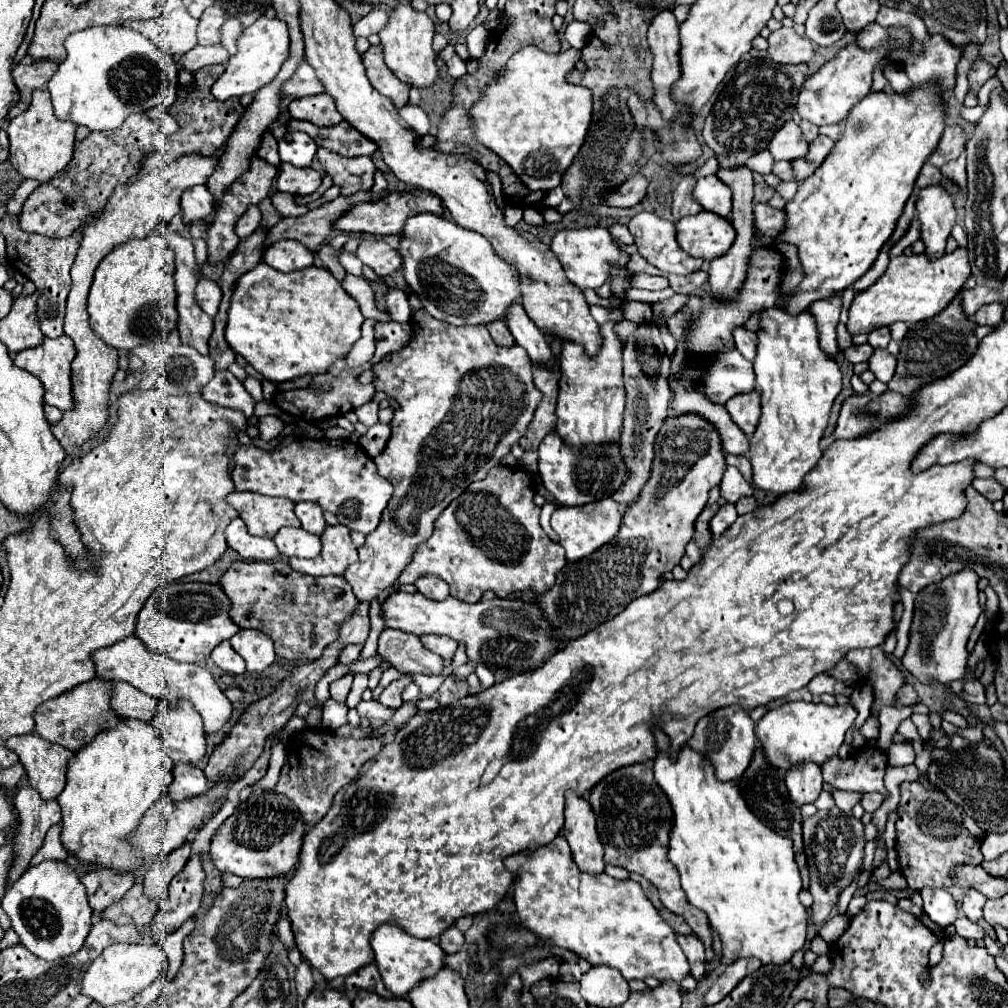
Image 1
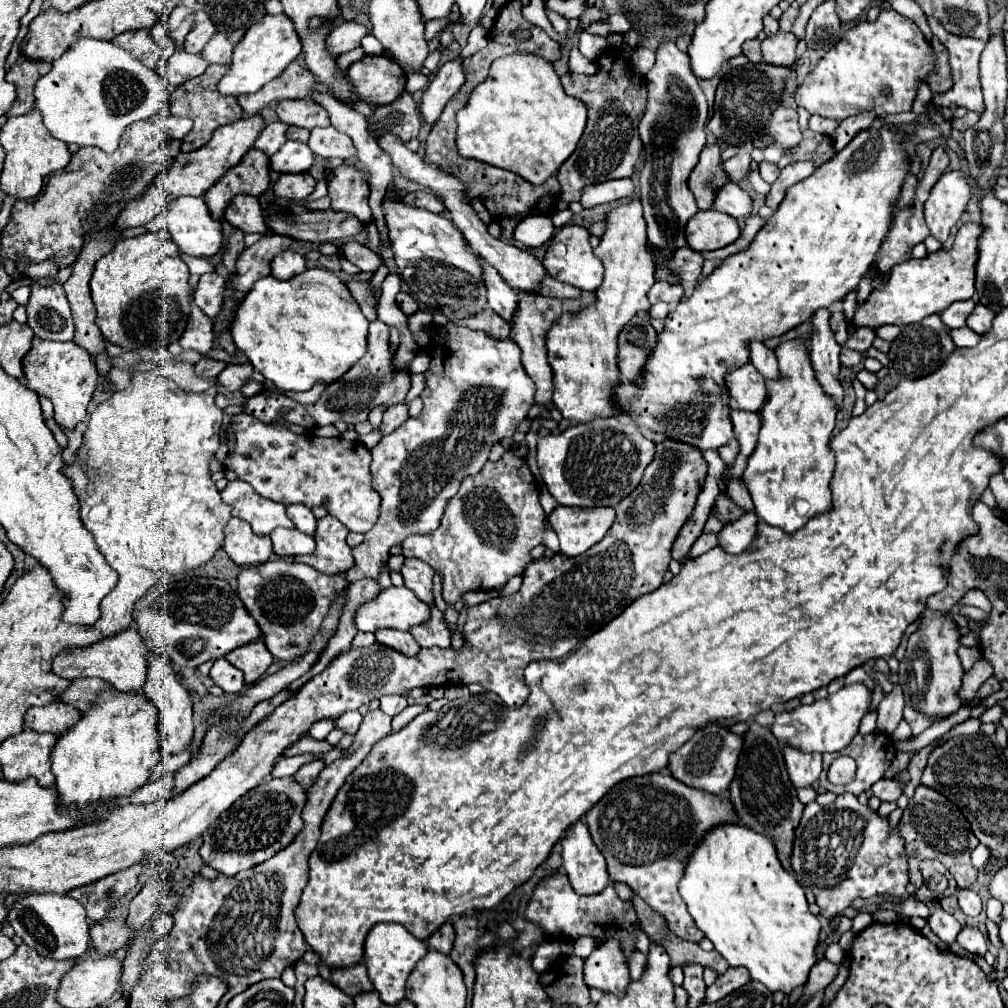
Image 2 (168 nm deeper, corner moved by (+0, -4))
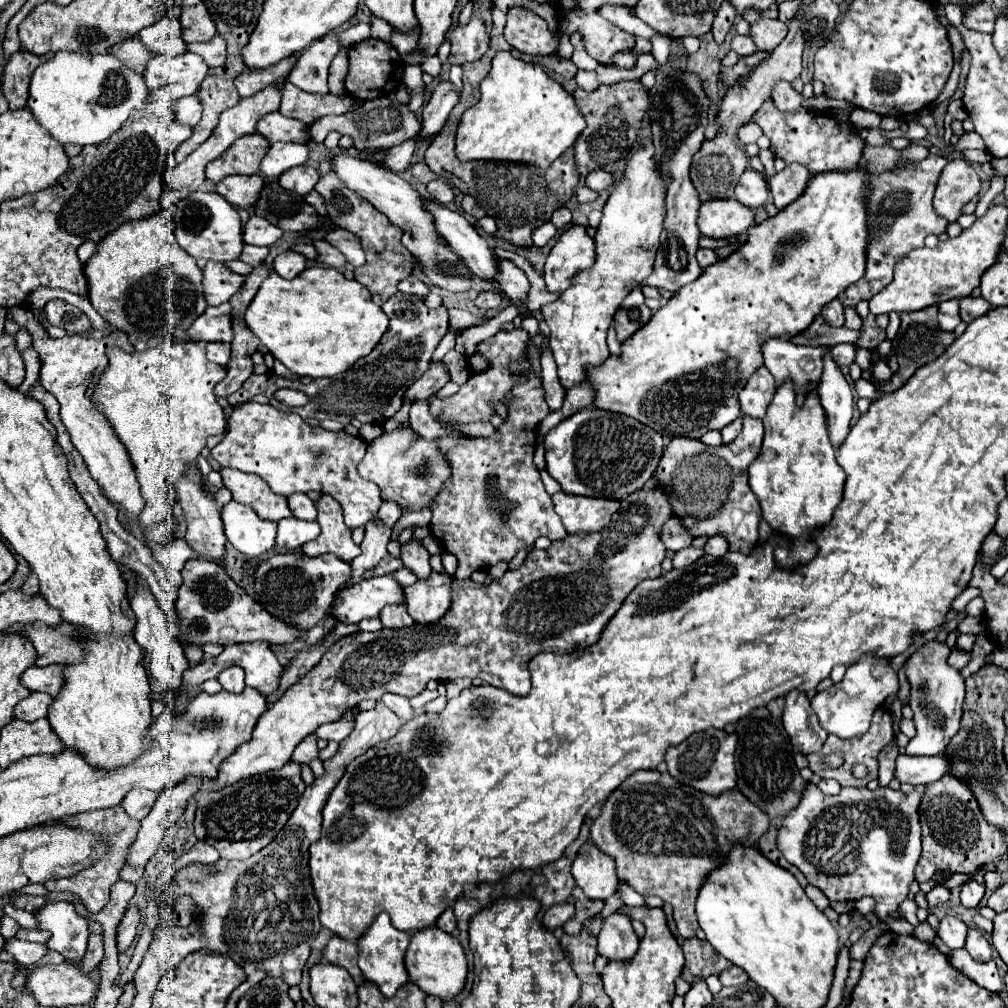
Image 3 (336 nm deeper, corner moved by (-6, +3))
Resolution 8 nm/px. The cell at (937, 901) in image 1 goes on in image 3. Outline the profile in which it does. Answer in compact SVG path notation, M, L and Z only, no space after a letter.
M944 916L938 926L938 936L950 946L950 948L964 948L968 926L958 916Z

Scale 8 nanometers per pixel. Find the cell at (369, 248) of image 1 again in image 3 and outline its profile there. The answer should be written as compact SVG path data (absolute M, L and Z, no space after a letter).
M334 228L334 230L328 232L326 240L328 240L332 246L336 246L336 248L346 256L346 260L348 260L354 268L358 268L358 266L362 266L362 264L366 262L362 244L360 244L360 240L358 240L356 234L352 234L352 232L348 232L348 230L342 230L342 228Z

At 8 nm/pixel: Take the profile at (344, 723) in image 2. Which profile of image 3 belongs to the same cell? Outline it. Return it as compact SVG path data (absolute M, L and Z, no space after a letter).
M348 710L338 722L330 722L330 724L320 726L316 730L316 736L340 742L340 740L344 740L354 730L354 724L356 724L356 714L354 714L354 710Z

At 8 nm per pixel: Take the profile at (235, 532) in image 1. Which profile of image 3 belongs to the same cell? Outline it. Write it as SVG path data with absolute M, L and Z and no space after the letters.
M230 502L222 508L226 540L242 554L256 558L274 546L276 524L260 520L254 510L240 502Z

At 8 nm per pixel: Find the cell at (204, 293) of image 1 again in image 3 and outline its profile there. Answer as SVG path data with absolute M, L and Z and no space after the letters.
M208 262L204 268L204 296L210 306L220 306L232 298L244 284L244 276L234 274L226 264Z

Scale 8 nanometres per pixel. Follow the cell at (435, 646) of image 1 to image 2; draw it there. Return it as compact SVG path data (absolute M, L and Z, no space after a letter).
M432 607L432 619L428 623L420 623L420 627L412 627L414 639L420 643L420 647L450 647L450 631L444 621L444 613L436 607Z

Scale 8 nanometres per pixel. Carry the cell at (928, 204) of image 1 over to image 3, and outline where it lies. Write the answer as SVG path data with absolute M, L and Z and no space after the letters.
M964 158L950 160L942 170L942 176L934 194L934 212L948 222L956 222L962 216L962 208L978 196L982 188L980 176L972 162Z

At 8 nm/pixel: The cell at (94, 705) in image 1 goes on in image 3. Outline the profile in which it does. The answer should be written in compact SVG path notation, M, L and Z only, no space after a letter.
M32 692L28 698L24 698L16 708L14 714L18 720L26 720L26 722L34 722L38 718L46 718L48 716L48 708L52 706L54 698L42 692Z

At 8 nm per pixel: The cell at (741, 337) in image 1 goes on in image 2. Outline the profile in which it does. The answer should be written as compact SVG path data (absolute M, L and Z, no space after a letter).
M754 341L750 343L750 363L766 377L766 379L778 379L780 377L780 369L778 369L778 361L772 349L768 349L764 343Z

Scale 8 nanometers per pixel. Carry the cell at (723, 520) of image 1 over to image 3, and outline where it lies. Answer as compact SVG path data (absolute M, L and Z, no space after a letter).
M690 546L690 548L686 548L686 550L682 550L682 552L676 552L676 556L674 556L674 568L684 568L684 566L688 566L688 564L692 564L694 560L698 560L700 556L704 554L704 548L700 546L700 548L696 548L696 546Z

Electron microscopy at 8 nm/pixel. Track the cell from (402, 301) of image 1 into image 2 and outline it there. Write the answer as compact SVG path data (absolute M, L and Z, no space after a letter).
M400 291L400 293L396 295L396 301L398 301L400 309L402 309L406 315L412 315L412 313L418 311L418 303L416 303L416 299L414 299L410 293Z

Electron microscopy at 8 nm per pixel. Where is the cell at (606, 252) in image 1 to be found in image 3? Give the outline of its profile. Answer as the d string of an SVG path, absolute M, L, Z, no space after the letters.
M572 224L564 230L550 250L544 266L544 278L550 292L564 292L570 288L572 278L586 268L592 268L596 260L594 240L588 236L586 228Z

